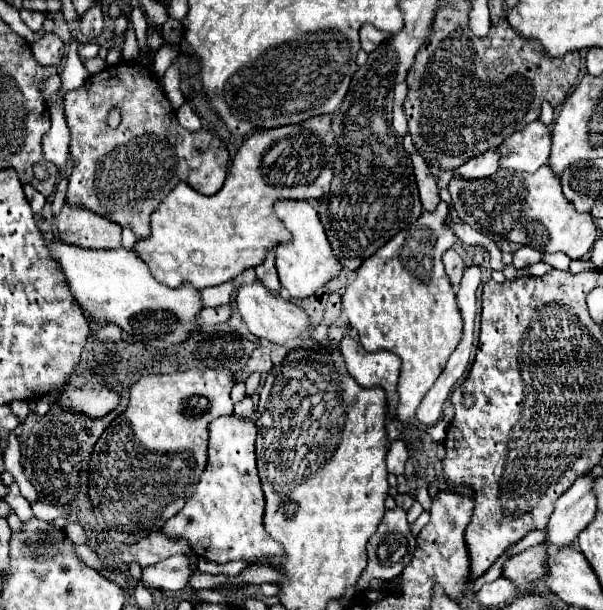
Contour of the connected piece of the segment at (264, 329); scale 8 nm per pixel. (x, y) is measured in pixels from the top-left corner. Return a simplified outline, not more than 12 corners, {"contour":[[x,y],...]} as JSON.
{"contour":[[260,282],[238,288],[250,332],[288,352],[314,350],[308,314]]}

